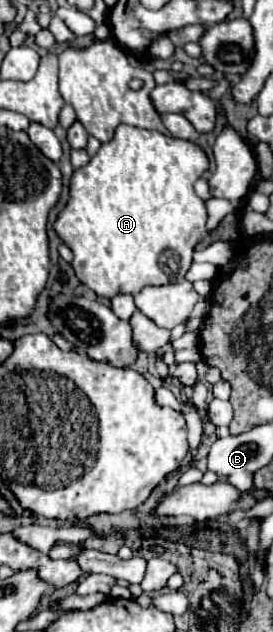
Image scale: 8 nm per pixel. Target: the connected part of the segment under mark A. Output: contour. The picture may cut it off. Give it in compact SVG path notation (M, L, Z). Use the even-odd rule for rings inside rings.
M118 125L114 137L70 177L70 197L58 213L54 229L72 249L76 277L100 297L138 293L146 285L166 285L184 279L192 265L194 245L206 235L206 205L194 193L194 183L208 169L208 157L198 143L160 131Z

